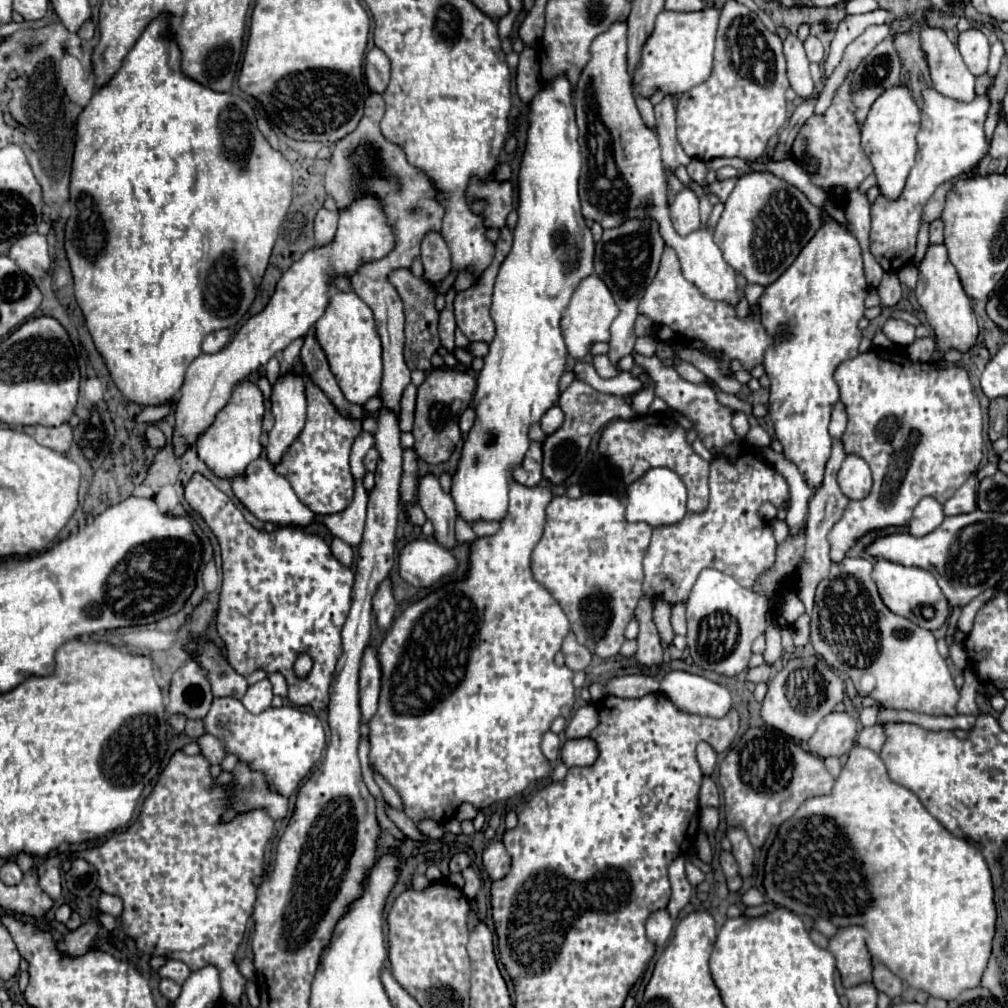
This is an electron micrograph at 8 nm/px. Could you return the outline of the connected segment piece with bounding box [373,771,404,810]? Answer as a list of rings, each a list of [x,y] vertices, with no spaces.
[[[373,771],[373,776],[375,782],[381,789],[385,802],[395,809],[403,810],[404,809],[404,806],[402,805],[403,803],[395,789],[385,781],[384,777],[381,774]]]

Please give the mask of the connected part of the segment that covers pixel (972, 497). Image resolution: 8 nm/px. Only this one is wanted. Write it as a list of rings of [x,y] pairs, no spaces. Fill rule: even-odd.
[[[971,475],[955,491],[955,495],[943,505],[945,515],[961,515],[961,513],[971,513],[973,509],[977,509],[977,485],[979,485],[979,479]]]

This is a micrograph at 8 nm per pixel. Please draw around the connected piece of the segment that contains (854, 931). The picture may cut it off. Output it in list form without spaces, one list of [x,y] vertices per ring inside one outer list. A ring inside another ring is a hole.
[[[851,925],[839,929],[839,933],[829,939],[829,951],[837,959],[837,971],[841,973],[843,987],[853,987],[871,981],[871,955],[865,947],[865,929]]]

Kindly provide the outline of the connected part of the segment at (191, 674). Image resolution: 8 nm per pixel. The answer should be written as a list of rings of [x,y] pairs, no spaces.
[[[189,659],[171,681],[169,689],[169,713],[183,713],[187,719],[205,717],[213,703],[207,669],[199,661]]]

